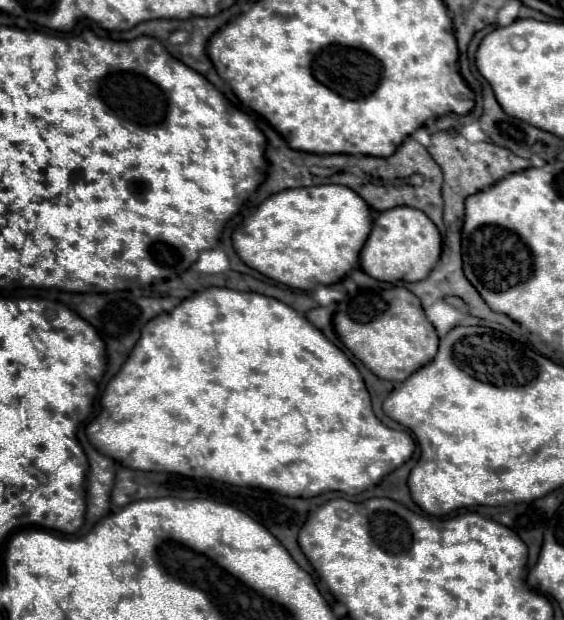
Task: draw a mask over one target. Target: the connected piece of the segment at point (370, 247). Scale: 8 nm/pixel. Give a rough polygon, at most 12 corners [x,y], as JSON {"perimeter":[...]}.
{"perimeter":[[421,210],[379,212],[361,268],[417,282],[441,258],[441,234]]}

